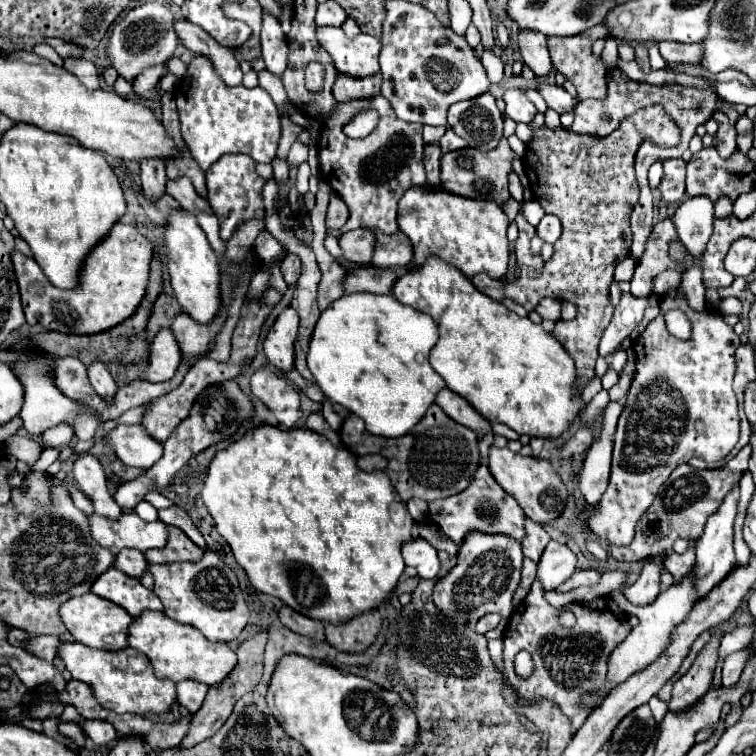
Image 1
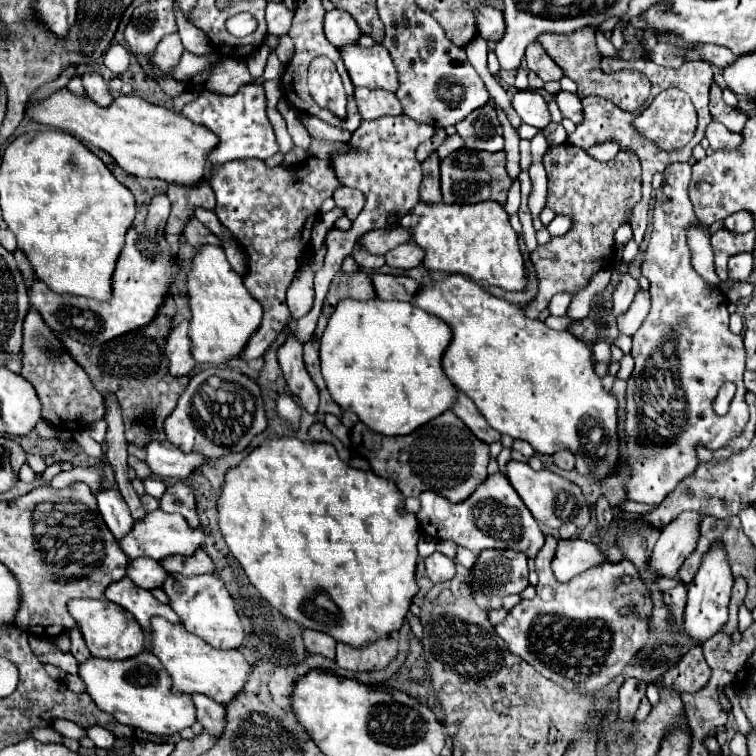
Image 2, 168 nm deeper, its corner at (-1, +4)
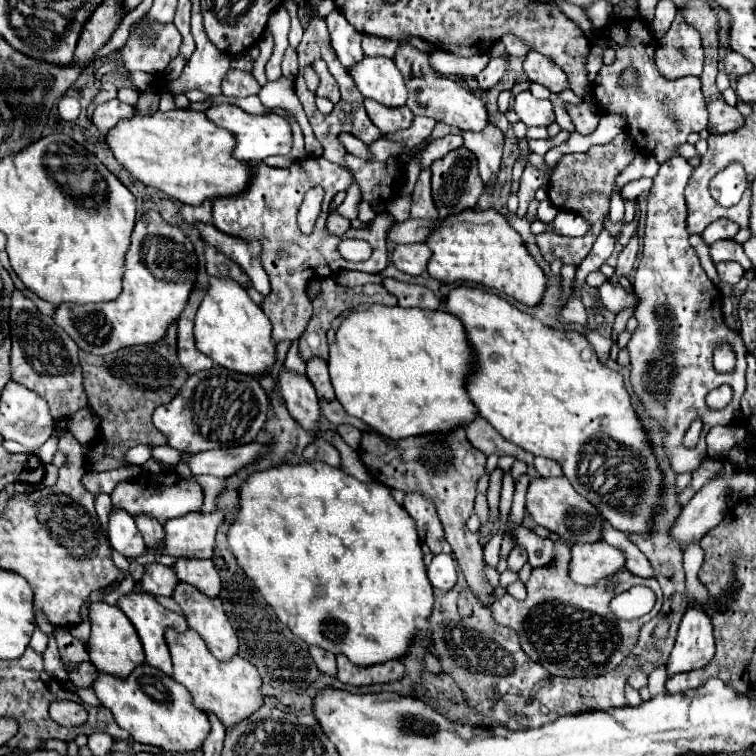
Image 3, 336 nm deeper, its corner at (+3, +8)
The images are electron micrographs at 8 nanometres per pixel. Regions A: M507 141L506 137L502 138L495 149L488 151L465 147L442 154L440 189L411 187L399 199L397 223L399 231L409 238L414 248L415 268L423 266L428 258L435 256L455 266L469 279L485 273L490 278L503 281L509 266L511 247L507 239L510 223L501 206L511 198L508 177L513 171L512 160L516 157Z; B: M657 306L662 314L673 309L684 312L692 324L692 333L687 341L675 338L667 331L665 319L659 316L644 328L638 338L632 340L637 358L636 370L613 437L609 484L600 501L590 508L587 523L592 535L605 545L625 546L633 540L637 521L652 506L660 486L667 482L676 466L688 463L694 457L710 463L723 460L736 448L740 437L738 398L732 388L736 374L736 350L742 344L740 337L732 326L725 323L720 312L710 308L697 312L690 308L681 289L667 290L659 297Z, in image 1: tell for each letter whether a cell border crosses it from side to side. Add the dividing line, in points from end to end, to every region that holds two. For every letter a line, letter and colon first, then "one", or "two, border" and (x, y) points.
A: two, border (440, 189), (442, 188), (450, 193), (464, 197), (493, 201), (500, 206)
B: one

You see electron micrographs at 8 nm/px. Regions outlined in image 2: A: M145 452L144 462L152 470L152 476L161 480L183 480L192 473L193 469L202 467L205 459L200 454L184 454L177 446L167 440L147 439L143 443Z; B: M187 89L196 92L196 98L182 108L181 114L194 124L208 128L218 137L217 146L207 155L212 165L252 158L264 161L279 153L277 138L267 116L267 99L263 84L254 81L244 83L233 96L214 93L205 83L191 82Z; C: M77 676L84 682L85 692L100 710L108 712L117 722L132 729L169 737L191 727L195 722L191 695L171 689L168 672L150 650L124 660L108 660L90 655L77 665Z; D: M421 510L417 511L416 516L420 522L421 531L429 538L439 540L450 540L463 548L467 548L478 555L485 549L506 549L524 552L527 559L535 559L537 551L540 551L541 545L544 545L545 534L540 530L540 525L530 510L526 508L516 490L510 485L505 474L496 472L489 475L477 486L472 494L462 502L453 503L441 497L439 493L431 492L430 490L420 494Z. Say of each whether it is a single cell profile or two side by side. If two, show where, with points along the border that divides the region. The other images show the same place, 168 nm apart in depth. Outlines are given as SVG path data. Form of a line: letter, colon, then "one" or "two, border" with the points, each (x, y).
A: one
B: one
C: one
D: one

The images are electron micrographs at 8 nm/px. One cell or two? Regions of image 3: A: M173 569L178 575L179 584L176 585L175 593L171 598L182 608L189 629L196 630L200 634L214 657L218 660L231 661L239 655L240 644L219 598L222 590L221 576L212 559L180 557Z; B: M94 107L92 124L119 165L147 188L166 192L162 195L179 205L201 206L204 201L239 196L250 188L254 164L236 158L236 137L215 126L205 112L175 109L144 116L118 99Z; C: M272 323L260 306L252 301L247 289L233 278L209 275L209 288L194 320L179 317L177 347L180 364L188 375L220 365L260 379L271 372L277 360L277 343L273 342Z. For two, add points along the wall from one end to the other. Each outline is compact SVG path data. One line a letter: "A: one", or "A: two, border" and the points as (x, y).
A: two, border (179, 582), (185, 581), (210, 597), (218, 597)
B: two, border (135, 113), (130, 118), (121, 120), (107, 134), (104, 140)
C: two, border (194, 320), (193, 335), (195, 347), (207, 355), (215, 364)

